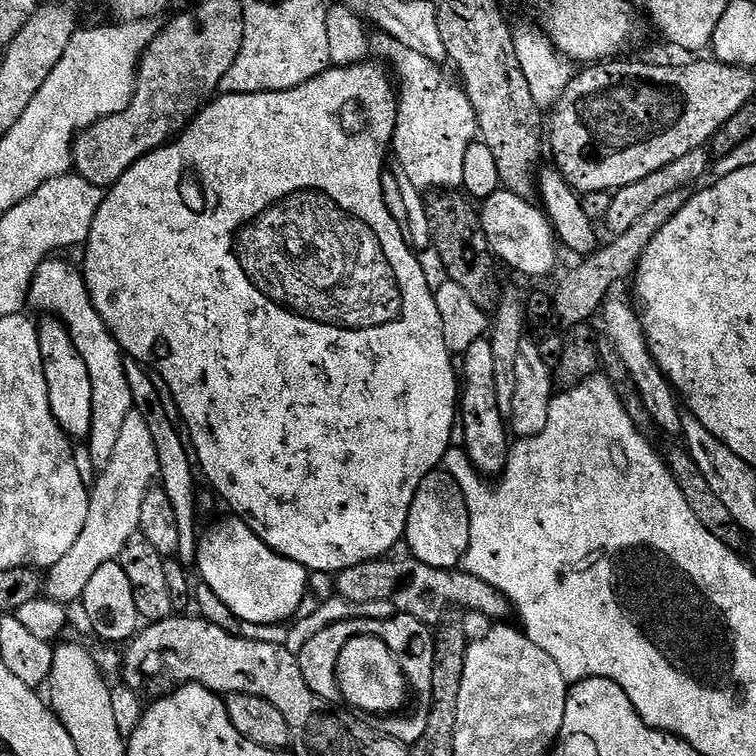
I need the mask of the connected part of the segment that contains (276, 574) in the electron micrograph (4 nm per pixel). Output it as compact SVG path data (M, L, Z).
M227 519L218 521L205 536L203 533L199 537L195 562L195 567L200 568L199 579L210 586L210 590L214 590L214 594L218 594L245 625L291 621L300 612L300 603L308 592L308 569L270 550L244 520Z

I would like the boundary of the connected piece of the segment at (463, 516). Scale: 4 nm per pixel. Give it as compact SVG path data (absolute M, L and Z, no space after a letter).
M444 470L432 472L418 486L404 527L404 539L408 541L410 555L426 566L459 569L470 542L468 514L466 492L460 489L459 482L447 476Z

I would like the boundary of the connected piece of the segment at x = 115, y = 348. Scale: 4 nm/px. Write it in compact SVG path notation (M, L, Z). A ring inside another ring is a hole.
M47 258L36 267L32 285L29 287L27 303L31 307L41 308L49 317L60 319L67 328L78 354L82 354L82 362L86 362L86 370L90 370L90 386L94 390L94 400L90 434L86 438L86 444L93 469L99 470L110 462L110 457L114 455L114 446L118 443L118 433L122 430L122 422L126 422L126 414L134 410L130 382L126 382L124 369L126 357L118 341L102 322L98 310L94 310L83 271L77 265L75 268L64 260L56 259L58 258Z

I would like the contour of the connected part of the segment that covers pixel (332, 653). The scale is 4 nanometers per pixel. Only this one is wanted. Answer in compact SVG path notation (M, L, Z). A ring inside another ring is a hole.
M395 614L385 620L359 621L360 633L352 636L341 648L332 648L331 627L315 634L303 646L298 659L306 686L318 698L332 700L337 692L358 720L370 719L370 726L380 736L388 736L405 746L422 738L430 714L434 632L418 618Z

